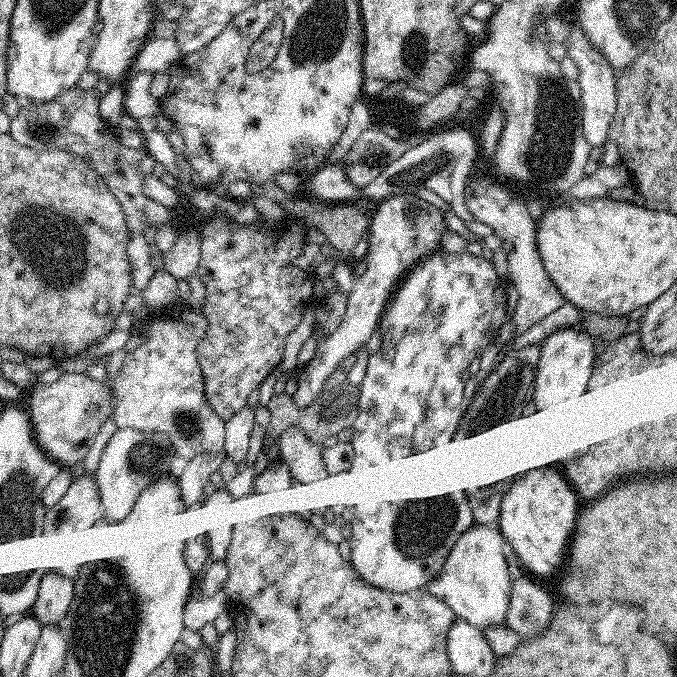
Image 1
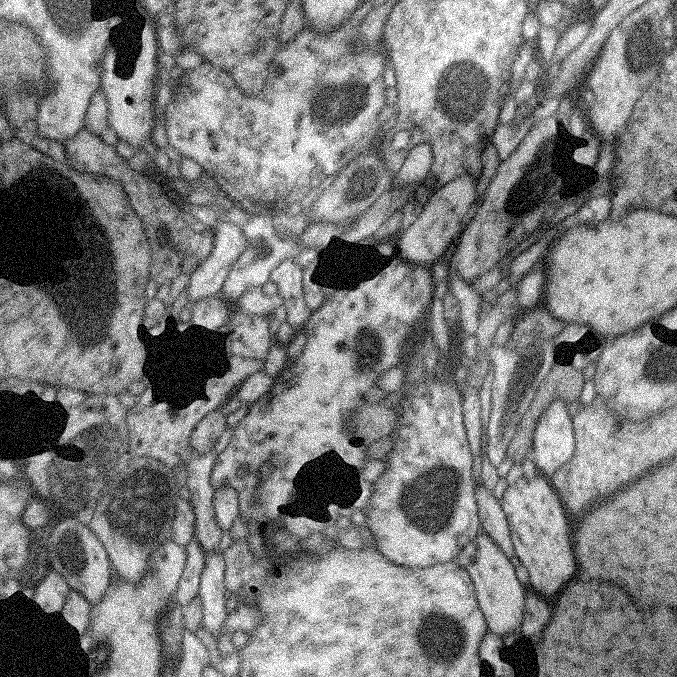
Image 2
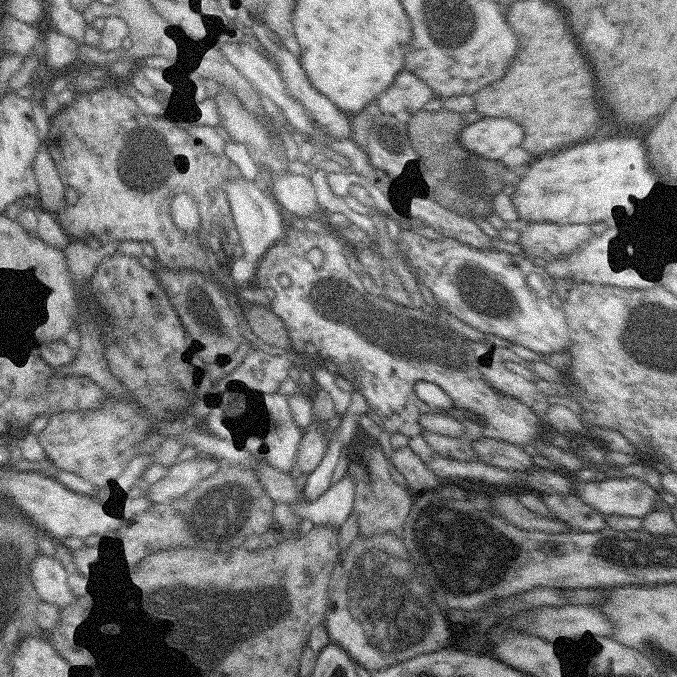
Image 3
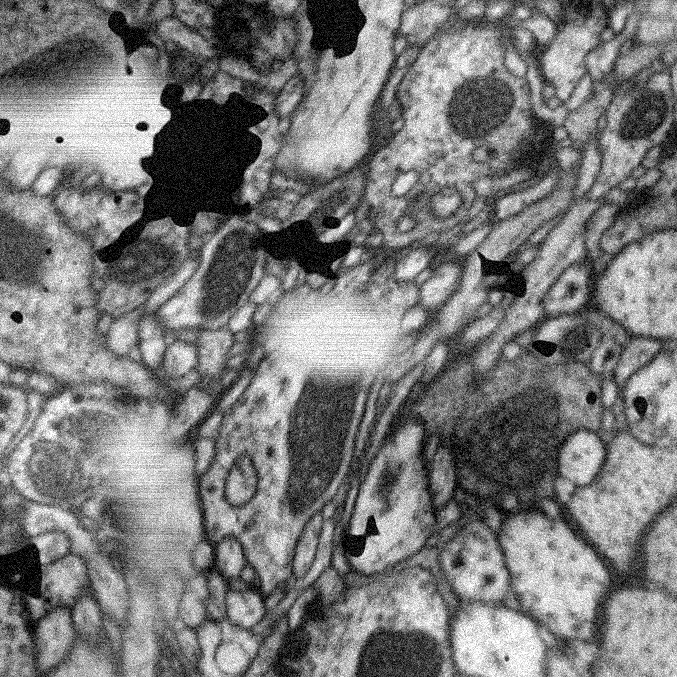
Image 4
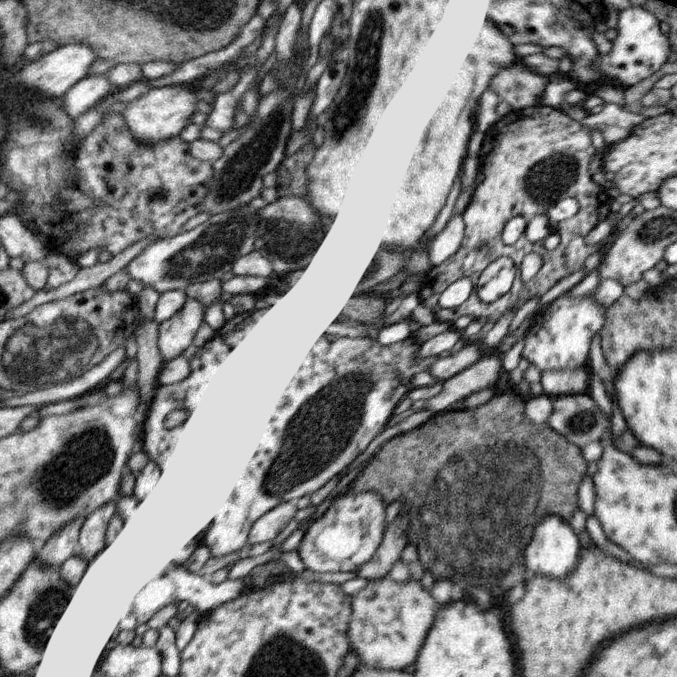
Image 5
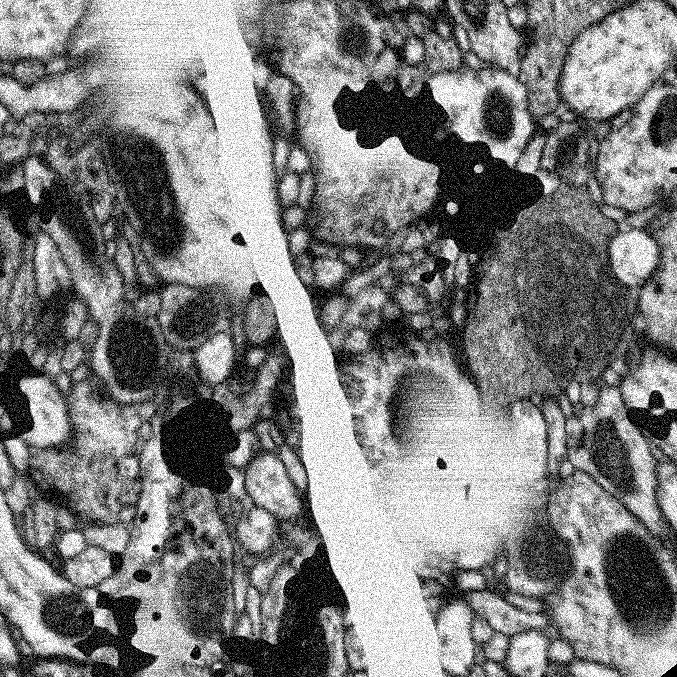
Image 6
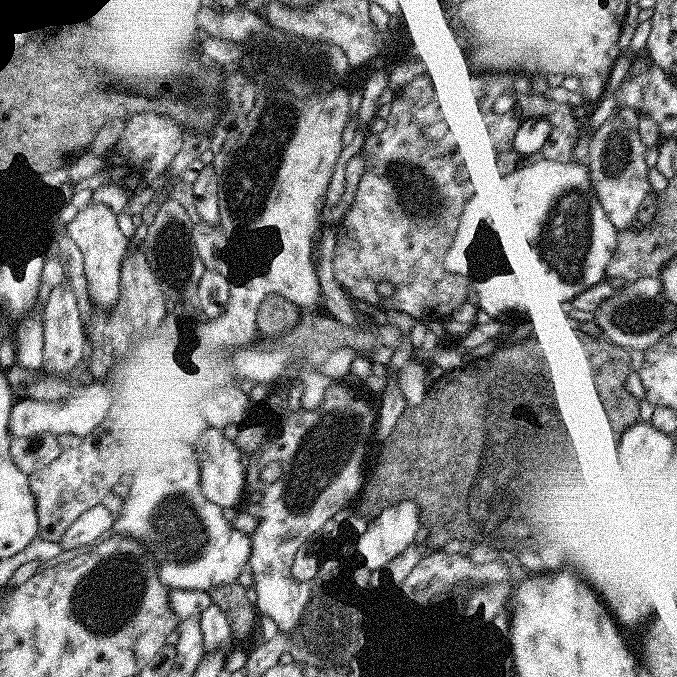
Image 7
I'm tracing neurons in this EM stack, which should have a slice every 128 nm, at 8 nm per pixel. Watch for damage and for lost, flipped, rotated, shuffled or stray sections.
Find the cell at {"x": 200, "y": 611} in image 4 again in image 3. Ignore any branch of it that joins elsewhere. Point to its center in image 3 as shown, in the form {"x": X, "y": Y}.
{"x": 570, "y": 509}

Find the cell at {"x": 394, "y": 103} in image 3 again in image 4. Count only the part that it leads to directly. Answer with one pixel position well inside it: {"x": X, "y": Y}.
{"x": 634, "y": 356}

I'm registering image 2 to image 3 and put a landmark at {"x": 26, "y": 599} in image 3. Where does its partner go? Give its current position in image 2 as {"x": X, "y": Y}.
{"x": 30, "y": 119}

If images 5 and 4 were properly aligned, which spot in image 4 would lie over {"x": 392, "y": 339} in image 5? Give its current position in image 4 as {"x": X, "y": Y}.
{"x": 351, "y": 293}

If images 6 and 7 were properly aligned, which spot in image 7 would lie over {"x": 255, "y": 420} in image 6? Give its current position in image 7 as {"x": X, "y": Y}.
{"x": 233, "y": 382}

